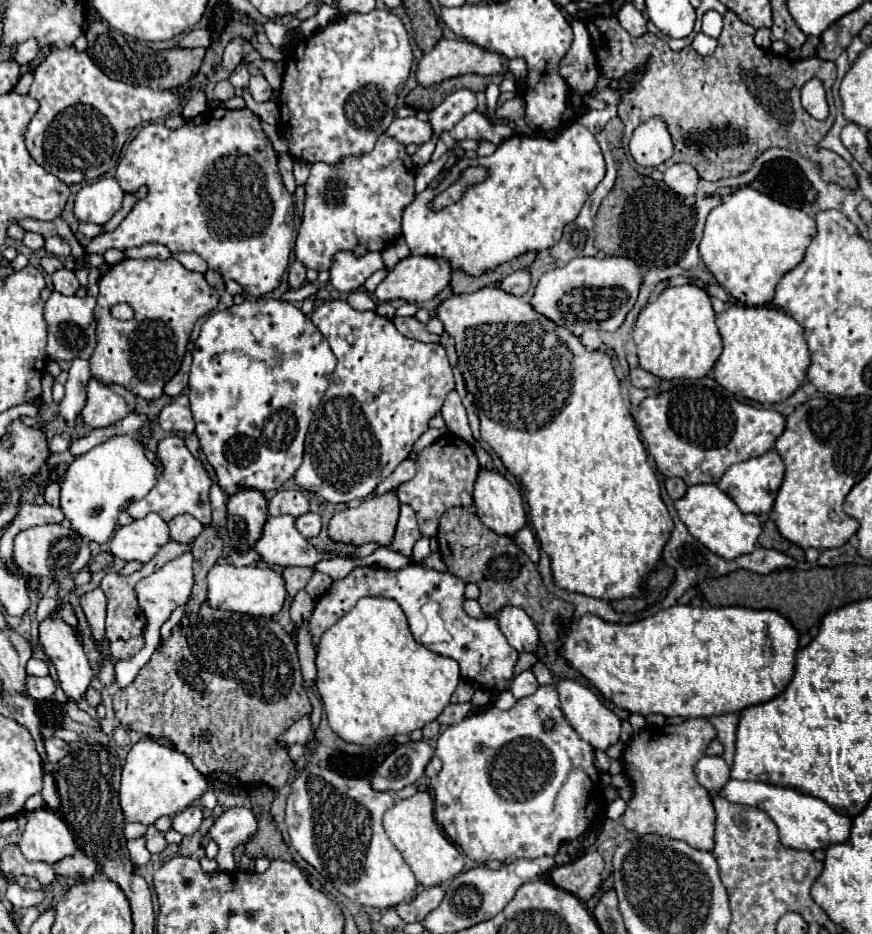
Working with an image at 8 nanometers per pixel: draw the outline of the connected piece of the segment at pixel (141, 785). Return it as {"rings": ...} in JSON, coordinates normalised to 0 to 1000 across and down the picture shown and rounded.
{"rings":[[[171,789],[157,793],[146,808],[136,855],[146,881],[162,879],[164,883],[175,883],[185,873],[201,873],[221,862],[235,847],[237,834],[224,823],[224,819],[210,804],[182,798]]]}

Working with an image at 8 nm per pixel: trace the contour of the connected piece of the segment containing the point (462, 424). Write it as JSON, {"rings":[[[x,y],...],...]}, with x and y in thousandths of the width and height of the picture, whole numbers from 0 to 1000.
{"rings":[[[517,419],[508,431],[508,449],[513,453],[513,459],[517,464],[522,464],[524,468],[533,470],[536,474],[542,474],[542,466],[540,466],[540,459],[538,459],[538,451],[536,451],[536,442],[533,442],[533,436],[529,431],[529,425],[524,423],[524,419]]]}

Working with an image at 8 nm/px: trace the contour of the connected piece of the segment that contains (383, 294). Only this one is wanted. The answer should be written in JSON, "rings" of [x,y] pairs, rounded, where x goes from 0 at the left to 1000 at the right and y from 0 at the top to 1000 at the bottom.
{"rings":[[[471,273],[464,275],[462,279],[458,279],[446,294],[442,297],[442,301],[432,307],[430,318],[435,322],[453,322],[453,320],[462,320],[469,324],[485,324],[497,320],[501,314],[506,314],[515,303],[517,303],[517,282],[513,277],[501,277],[501,275],[492,275],[492,273]]]}

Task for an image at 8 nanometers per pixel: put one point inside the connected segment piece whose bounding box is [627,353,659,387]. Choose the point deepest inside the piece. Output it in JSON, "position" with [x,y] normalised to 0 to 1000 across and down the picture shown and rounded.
{"position":[733,404]}

